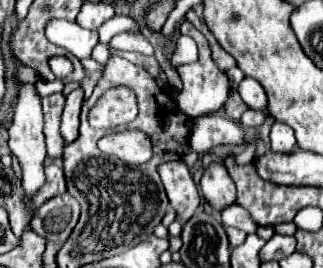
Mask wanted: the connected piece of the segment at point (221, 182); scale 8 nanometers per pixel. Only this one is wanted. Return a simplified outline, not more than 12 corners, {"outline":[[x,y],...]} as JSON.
{"outline":[[222,164],[200,180],[204,200],[216,212],[236,204],[236,186]]}

